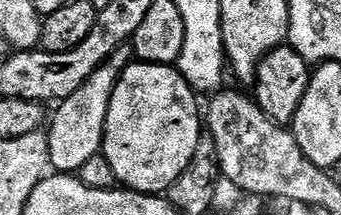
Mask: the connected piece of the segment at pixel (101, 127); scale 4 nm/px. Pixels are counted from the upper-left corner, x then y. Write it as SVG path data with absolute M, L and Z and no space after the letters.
M130 45L117 48L106 66L97 68L73 96L69 96L64 102L54 107L49 118L49 129L46 131L49 144L49 156L51 157L50 169L61 174L77 172L85 164L85 160L93 160L93 156L103 149L103 133L107 127L107 113L111 97L115 91L115 85L119 82L119 76L126 66L133 61L133 50Z

